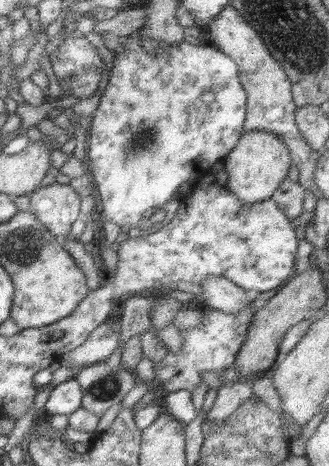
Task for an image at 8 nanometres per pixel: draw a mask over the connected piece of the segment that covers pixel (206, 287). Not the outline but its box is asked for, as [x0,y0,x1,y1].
[195,276,253,314]

